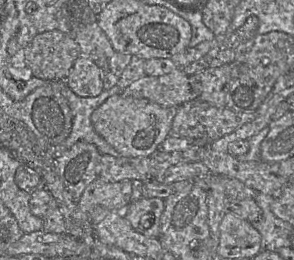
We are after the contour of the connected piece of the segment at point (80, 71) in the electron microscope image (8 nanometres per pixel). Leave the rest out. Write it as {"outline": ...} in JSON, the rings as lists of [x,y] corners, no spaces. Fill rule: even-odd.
{"outline":[[[83,55],[75,60],[66,77],[66,83],[81,97],[95,97],[104,90],[100,68]]]}

